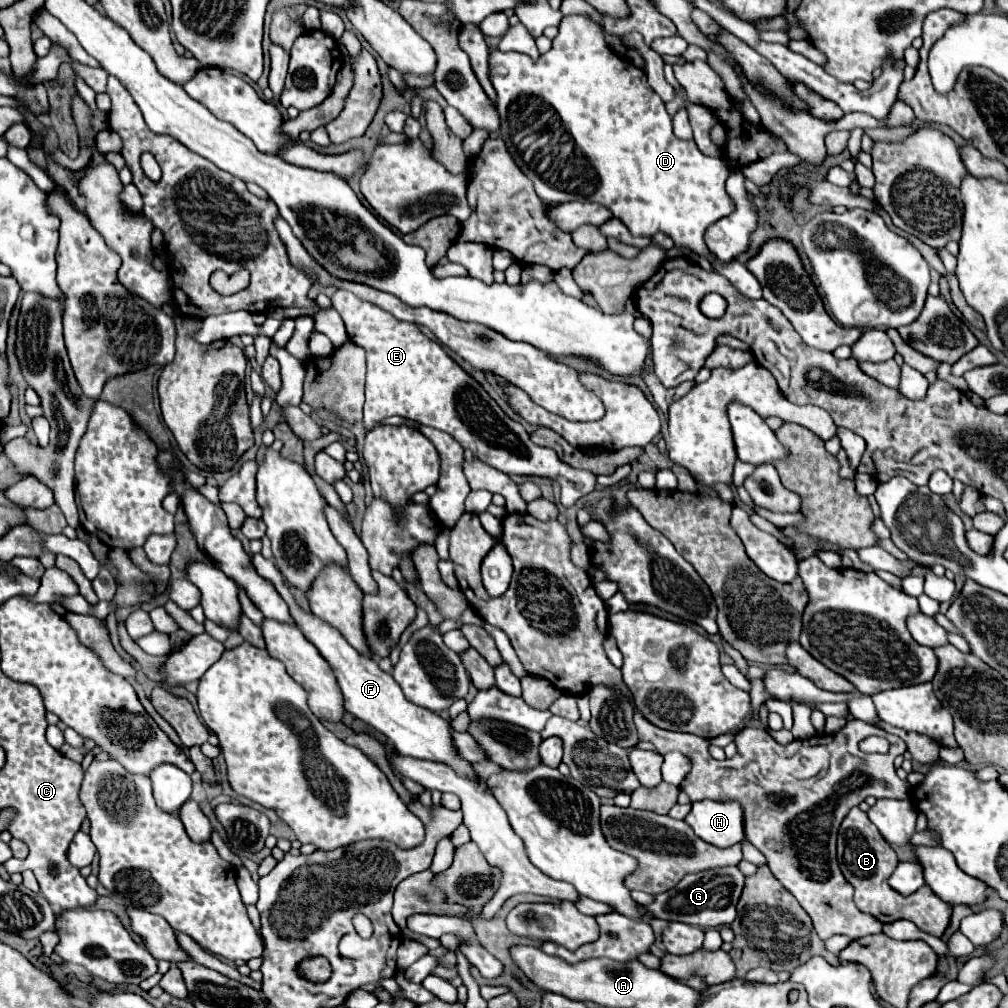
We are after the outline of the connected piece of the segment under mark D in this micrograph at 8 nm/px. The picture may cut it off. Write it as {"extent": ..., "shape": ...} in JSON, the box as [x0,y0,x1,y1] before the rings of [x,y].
{"extent":[489,14,761,298],"shape":[[[579,14],[579,16],[565,16],[561,20],[559,26],[559,34],[553,38],[553,48],[547,54],[541,54],[537,62],[531,62],[529,56],[519,54],[519,52],[499,52],[499,50],[491,50],[489,56],[489,74],[491,74],[491,82],[497,90],[497,108],[499,108],[499,116],[501,116],[501,138],[507,144],[509,154],[513,156],[515,164],[523,170],[523,174],[533,182],[537,196],[547,202],[547,204],[555,204],[555,202],[573,202],[573,200],[583,200],[583,202],[597,202],[603,204],[615,218],[619,218],[631,232],[631,236],[637,238],[653,238],[657,232],[663,232],[667,236],[673,238],[675,242],[675,256],[683,256],[683,248],[689,248],[693,252],[697,252],[699,256],[707,258],[715,270],[719,274],[723,274],[743,296],[747,298],[761,298],[761,284],[757,282],[757,278],[743,266],[743,264],[733,264],[733,262],[723,262],[719,258],[715,258],[715,254],[709,252],[707,244],[705,244],[705,230],[715,224],[719,218],[727,216],[733,212],[733,204],[731,204],[731,196],[725,190],[725,180],[731,172],[735,172],[735,168],[731,168],[725,160],[721,158],[711,158],[711,156],[703,156],[703,152],[699,152],[695,142],[687,142],[687,140],[679,140],[673,134],[671,128],[671,118],[665,110],[663,100],[649,88],[647,84],[647,76],[641,68],[637,68],[633,62],[629,62],[627,58],[619,56],[617,52],[613,52],[605,40],[603,34],[603,26],[599,22],[595,22],[593,18]]]}

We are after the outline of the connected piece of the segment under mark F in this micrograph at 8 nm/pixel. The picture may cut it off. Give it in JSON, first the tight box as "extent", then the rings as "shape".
{"extent":[253,554,487,786],"shape":[[[255,554],[253,556],[253,566],[259,572],[259,576],[269,578],[273,582],[277,592],[289,604],[291,616],[297,622],[297,626],[301,628],[301,632],[307,636],[307,640],[311,640],[317,646],[321,656],[331,664],[337,680],[339,680],[339,688],[341,688],[341,692],[345,696],[347,712],[351,712],[355,718],[369,724],[373,730],[381,732],[397,748],[399,754],[413,756],[413,758],[419,758],[419,760],[443,762],[449,768],[453,768],[455,772],[459,772],[459,776],[469,778],[469,780],[477,780],[477,782],[487,786],[487,782],[475,772],[473,764],[469,760],[461,758],[461,754],[459,754],[459,750],[457,750],[457,746],[453,742],[453,736],[451,736],[451,722],[449,720],[441,718],[439,714],[435,714],[435,712],[431,712],[427,708],[411,704],[403,696],[403,690],[399,688],[395,678],[389,672],[383,672],[373,658],[361,656],[351,644],[347,644],[347,640],[343,640],[343,636],[339,632],[335,632],[335,628],[331,628],[323,620],[315,618],[313,614],[305,614],[297,606],[297,602],[295,602],[293,594],[289,592],[289,588],[285,586],[283,576],[277,570],[277,566],[273,564],[273,560],[267,560],[261,554]]]}

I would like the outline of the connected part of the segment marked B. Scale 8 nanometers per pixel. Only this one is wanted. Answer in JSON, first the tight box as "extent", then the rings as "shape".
{"extent":[837,806,951,936],"shape":[[[857,806],[845,816],[841,828],[839,828],[839,838],[837,838],[837,858],[843,876],[847,882],[855,886],[855,906],[861,912],[873,914],[879,922],[895,922],[895,920],[911,920],[917,924],[919,930],[941,936],[949,924],[951,918],[951,904],[943,902],[935,892],[926,884],[911,896],[901,896],[895,892],[887,880],[891,876],[891,870],[899,864],[895,850],[891,844],[883,840],[883,836],[877,832],[877,828],[871,824],[867,814],[859,810]]]}

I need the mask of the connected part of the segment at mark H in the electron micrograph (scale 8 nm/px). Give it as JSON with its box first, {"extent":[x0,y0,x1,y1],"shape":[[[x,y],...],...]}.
{"extent":[685,800,745,848],"shape":[[[713,800],[693,802],[685,822],[693,828],[693,832],[701,840],[717,848],[729,848],[745,838],[743,812],[737,802],[713,802]]]}

